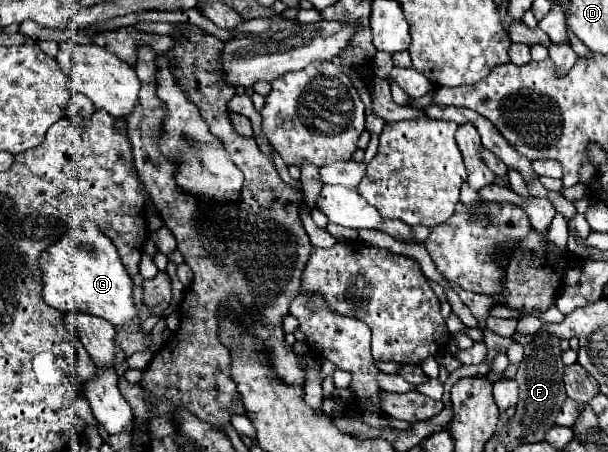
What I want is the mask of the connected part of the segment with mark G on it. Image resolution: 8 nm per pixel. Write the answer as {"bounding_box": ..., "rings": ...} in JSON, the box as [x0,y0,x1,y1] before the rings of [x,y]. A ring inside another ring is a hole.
{"bounding_box":[39,222,139,328],"rings":[[[95,222],[71,228],[39,258],[43,272],[43,300],[61,312],[87,312],[109,320],[115,328],[137,324],[139,312],[133,300],[133,282],[121,264],[115,244],[99,232]]]}

